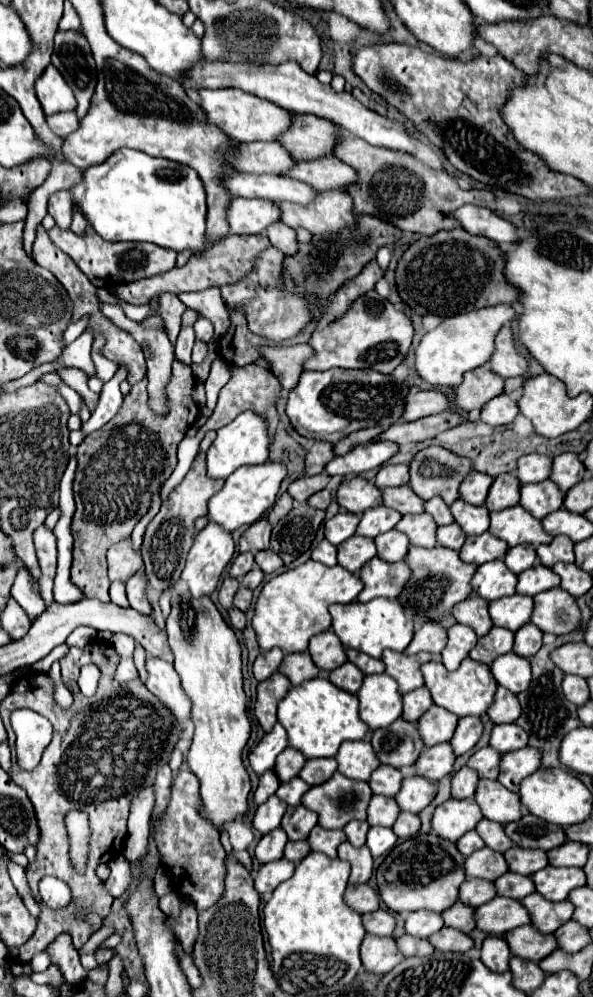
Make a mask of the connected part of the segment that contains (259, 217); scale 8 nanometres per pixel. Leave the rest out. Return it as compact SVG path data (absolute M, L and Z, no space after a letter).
M234 198L228 206L228 224L232 234L264 234L264 230L280 220L280 208L268 200Z

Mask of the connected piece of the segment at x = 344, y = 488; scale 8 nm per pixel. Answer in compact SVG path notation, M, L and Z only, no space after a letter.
M354 476L340 484L336 492L336 502L348 512L362 514L368 508L376 508L382 504L382 492L368 480Z

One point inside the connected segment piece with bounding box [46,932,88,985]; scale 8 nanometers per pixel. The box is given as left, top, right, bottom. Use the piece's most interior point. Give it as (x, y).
(62, 953)

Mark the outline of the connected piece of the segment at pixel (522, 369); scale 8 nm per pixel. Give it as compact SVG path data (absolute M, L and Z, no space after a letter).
M504 326L496 336L496 352L488 362L488 368L502 378L524 376L528 372L528 360L516 348L510 326Z

